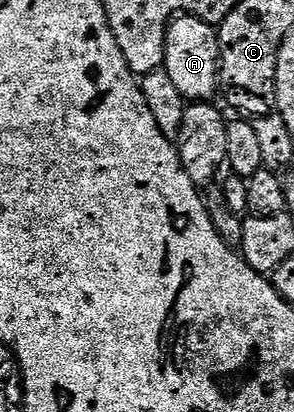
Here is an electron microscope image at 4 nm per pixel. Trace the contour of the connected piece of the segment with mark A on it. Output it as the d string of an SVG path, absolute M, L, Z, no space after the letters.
M173 17L166 31L164 70L170 79L174 79L174 87L178 87L185 102L211 102L212 96L217 96L220 84L220 38L217 26L207 25L197 17Z

